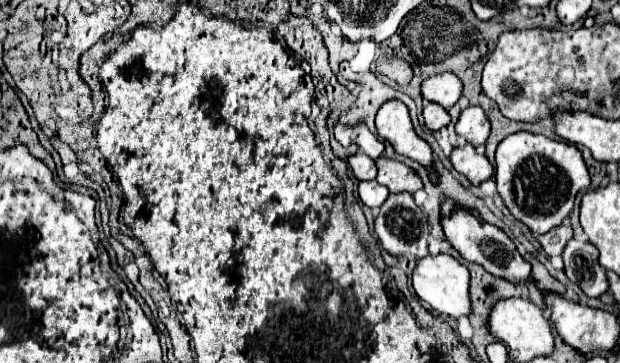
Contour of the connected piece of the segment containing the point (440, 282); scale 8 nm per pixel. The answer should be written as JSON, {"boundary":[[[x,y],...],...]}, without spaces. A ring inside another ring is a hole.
{"boundary":[[[439,253],[419,259],[413,269],[413,289],[423,303],[441,315],[451,315],[455,319],[469,315],[469,271],[451,255]]]}

